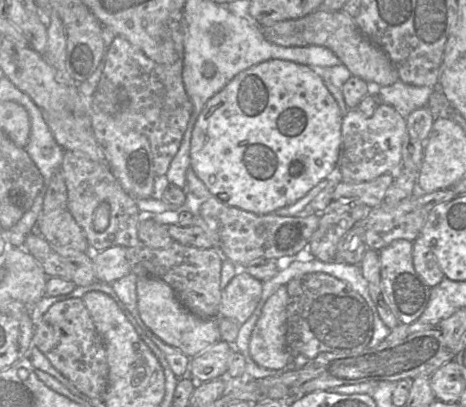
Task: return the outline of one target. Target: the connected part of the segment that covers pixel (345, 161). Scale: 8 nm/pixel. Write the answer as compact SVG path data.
M381 102L369 117L357 109L349 110L343 116L341 126L341 149L337 163L341 181L361 183L388 172L396 172L401 167L401 148L405 132L406 118L385 103Z

